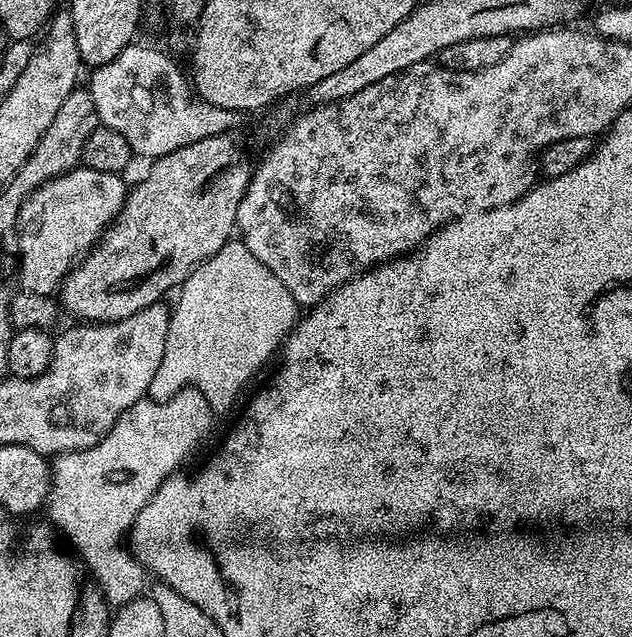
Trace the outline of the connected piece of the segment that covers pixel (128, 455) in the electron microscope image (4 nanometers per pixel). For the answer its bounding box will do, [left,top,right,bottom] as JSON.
[47,388,215,609]

